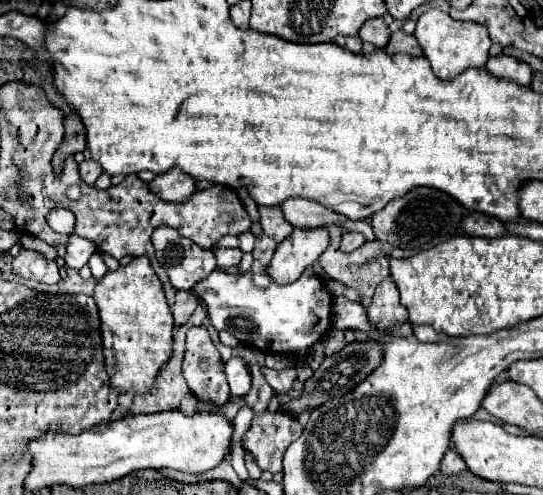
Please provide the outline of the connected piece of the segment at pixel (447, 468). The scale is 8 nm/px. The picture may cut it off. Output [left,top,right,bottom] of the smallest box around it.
[441,449,467,475]

